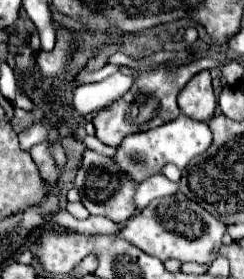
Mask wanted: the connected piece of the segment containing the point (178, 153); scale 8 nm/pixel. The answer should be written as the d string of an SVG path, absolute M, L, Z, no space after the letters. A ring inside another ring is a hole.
M179 115L175 121L169 121L167 125L161 125L159 129L127 135L121 141L121 145L115 149L113 159L119 165L119 169L123 169L123 173L127 173L127 177L131 177L135 183L141 183L147 177L161 173L161 169L167 163L173 163L179 169L185 169L189 165L189 161L193 157L205 153L209 145L211 145L209 125L203 121L193 121L187 115Z

